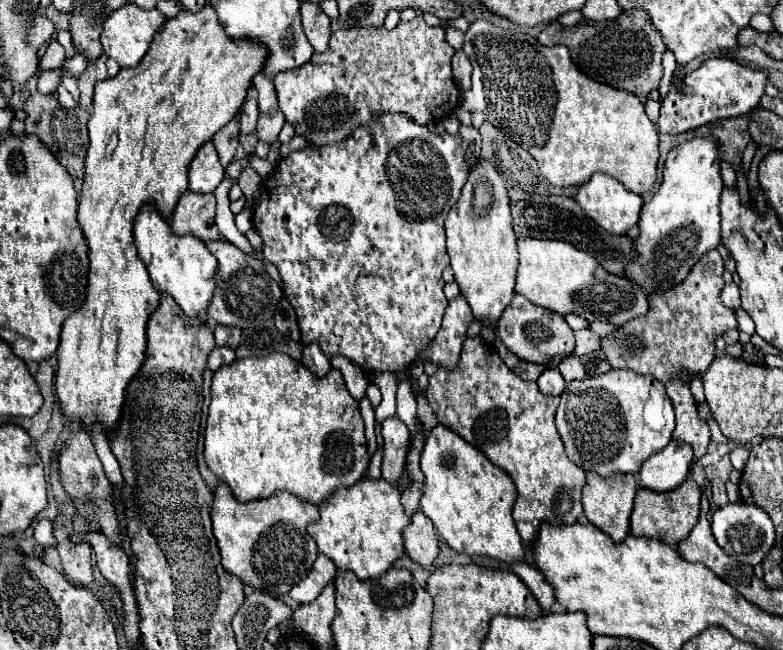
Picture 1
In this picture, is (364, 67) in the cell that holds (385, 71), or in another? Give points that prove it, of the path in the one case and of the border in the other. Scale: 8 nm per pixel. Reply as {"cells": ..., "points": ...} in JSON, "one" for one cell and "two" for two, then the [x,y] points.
{"cells":"one","points":[[371,73]]}

